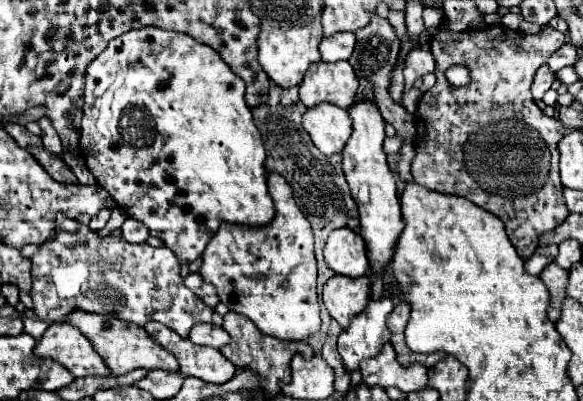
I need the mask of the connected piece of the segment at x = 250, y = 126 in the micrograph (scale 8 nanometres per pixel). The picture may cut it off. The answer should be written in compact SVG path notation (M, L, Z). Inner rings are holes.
M133 29L129 33L123 33L121 37L113 39L107 49L87 67L85 75L85 105L83 105L83 135L81 135L81 153L85 159L87 169L95 175L97 183L111 193L111 197L117 201L121 209L129 217L135 217L143 221L149 229L151 235L159 237L165 241L169 249L177 255L179 261L195 261L201 257L205 245L213 237L213 233L219 229L221 221L231 221L231 223L247 223L247 225L265 225L273 219L275 209L271 195L267 191L267 171L265 171L265 147L261 141L261 135L253 123L251 109L245 103L245 81L237 77L225 61L221 61L221 55L207 45L201 45L193 37L177 31L167 31L167 29Z

